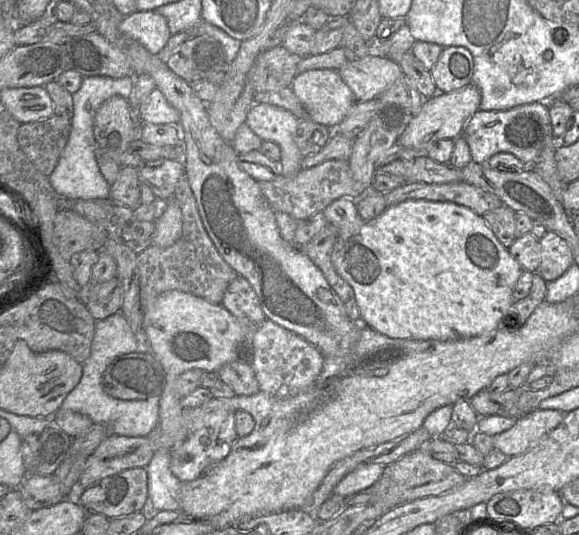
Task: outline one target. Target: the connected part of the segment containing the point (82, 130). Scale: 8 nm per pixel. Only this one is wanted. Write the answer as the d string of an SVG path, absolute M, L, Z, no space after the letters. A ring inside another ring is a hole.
M88 76L84 77L80 89L72 94L74 110L70 120L71 131L58 163L49 176L50 184L58 196L82 200L110 198L110 185L101 174L95 155L97 146L93 130L94 117L100 105L110 97L120 95L128 99L133 86L134 76Z

